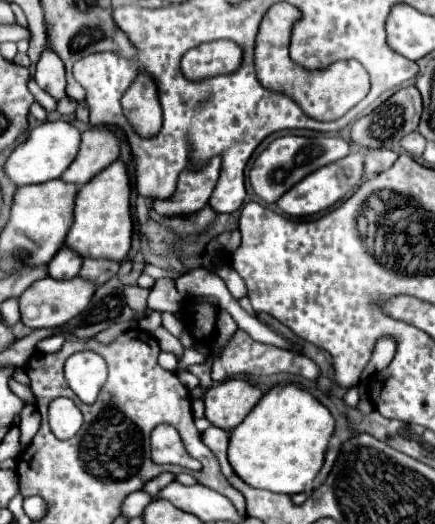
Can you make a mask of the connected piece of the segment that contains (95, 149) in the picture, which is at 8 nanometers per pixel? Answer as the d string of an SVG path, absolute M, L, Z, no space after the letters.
M92 128L82 134L82 148L78 160L62 174L66 182L76 186L86 184L94 174L102 172L120 156L120 138L108 128Z

